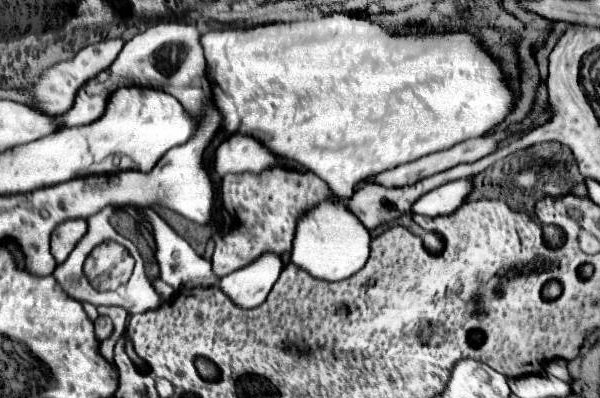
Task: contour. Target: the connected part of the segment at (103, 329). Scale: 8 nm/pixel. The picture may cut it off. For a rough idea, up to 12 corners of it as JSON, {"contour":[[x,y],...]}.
{"contour":[[98,316],[94,322],[96,340],[104,342],[112,336],[112,320]]}

